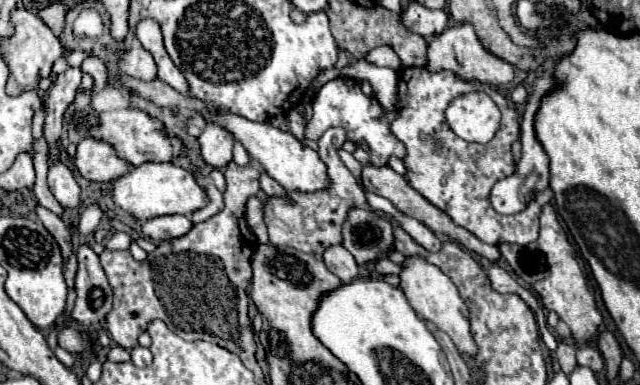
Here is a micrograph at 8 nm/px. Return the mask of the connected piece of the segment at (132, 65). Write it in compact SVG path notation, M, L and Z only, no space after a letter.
M121 47L117 53L117 69L119 73L127 73L143 81L155 79L155 71L157 71L153 57L141 47L133 47L133 49Z

